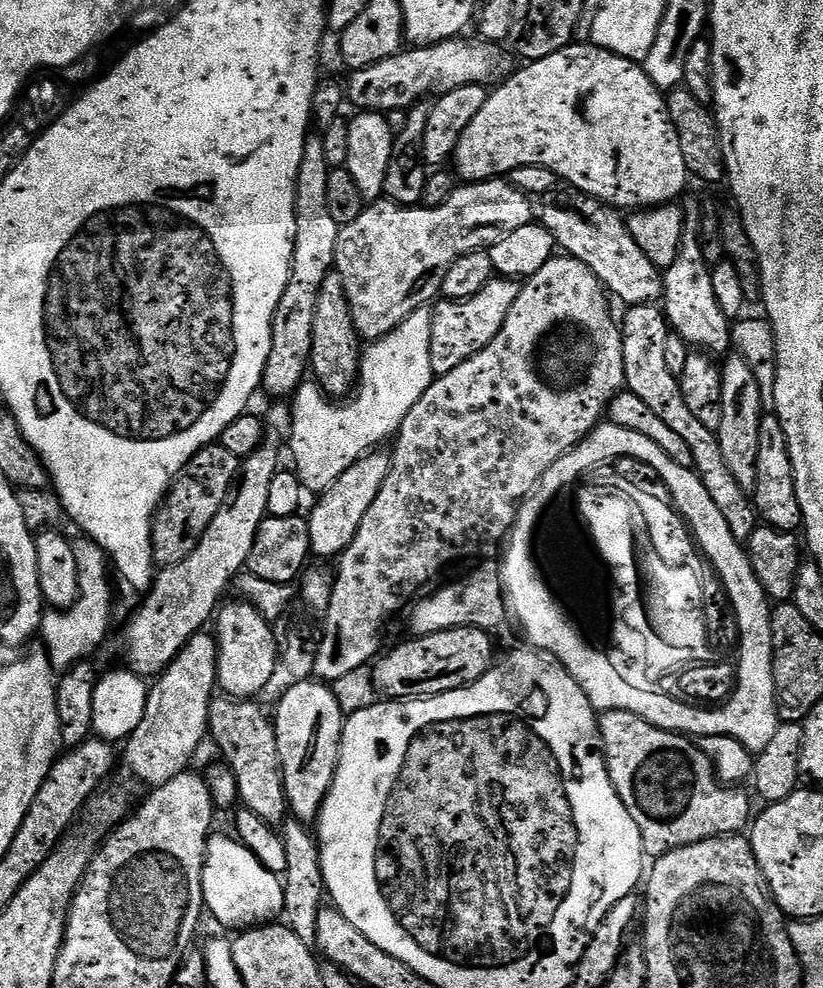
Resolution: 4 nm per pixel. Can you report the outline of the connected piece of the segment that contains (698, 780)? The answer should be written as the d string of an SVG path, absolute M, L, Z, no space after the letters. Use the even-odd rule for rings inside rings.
M626 710L600 712L598 723L604 761L612 785L622 798L626 810L630 810L630 818L638 822L644 851L649 857L664 856L682 846L690 846L694 842L702 842L715 836L735 836L749 827L754 816L753 797L740 796L739 787L725 786L716 775L711 758L701 750L699 743L681 736L679 732L658 730L650 726L650 722L638 718L638 714L630 714Z

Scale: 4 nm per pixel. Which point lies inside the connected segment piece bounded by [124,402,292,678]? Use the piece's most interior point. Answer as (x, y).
(182, 598)

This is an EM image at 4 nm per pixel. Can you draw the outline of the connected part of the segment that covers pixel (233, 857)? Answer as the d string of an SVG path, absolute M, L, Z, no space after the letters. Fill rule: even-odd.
M231 835L208 837L208 853L204 855L202 890L205 909L224 928L247 930L263 928L284 915L284 880L271 872L239 839Z

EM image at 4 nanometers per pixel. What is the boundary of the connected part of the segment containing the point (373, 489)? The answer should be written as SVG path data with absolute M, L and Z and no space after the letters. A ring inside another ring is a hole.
M373 450L363 456L342 478L338 478L325 492L319 493L312 513L307 513L306 519L310 526L310 546L312 556L339 557L354 542L354 534L358 534L358 526L362 526L362 518L366 518L366 510L378 498L378 490L382 490L382 482L386 482L386 474L390 474L391 455L384 450Z

